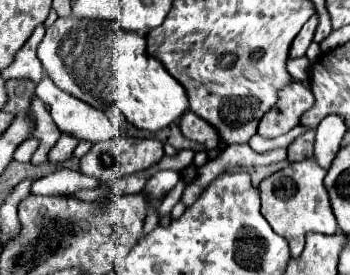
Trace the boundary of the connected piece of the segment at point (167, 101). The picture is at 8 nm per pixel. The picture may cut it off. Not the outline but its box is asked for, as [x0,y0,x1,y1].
[110,31,188,131]

